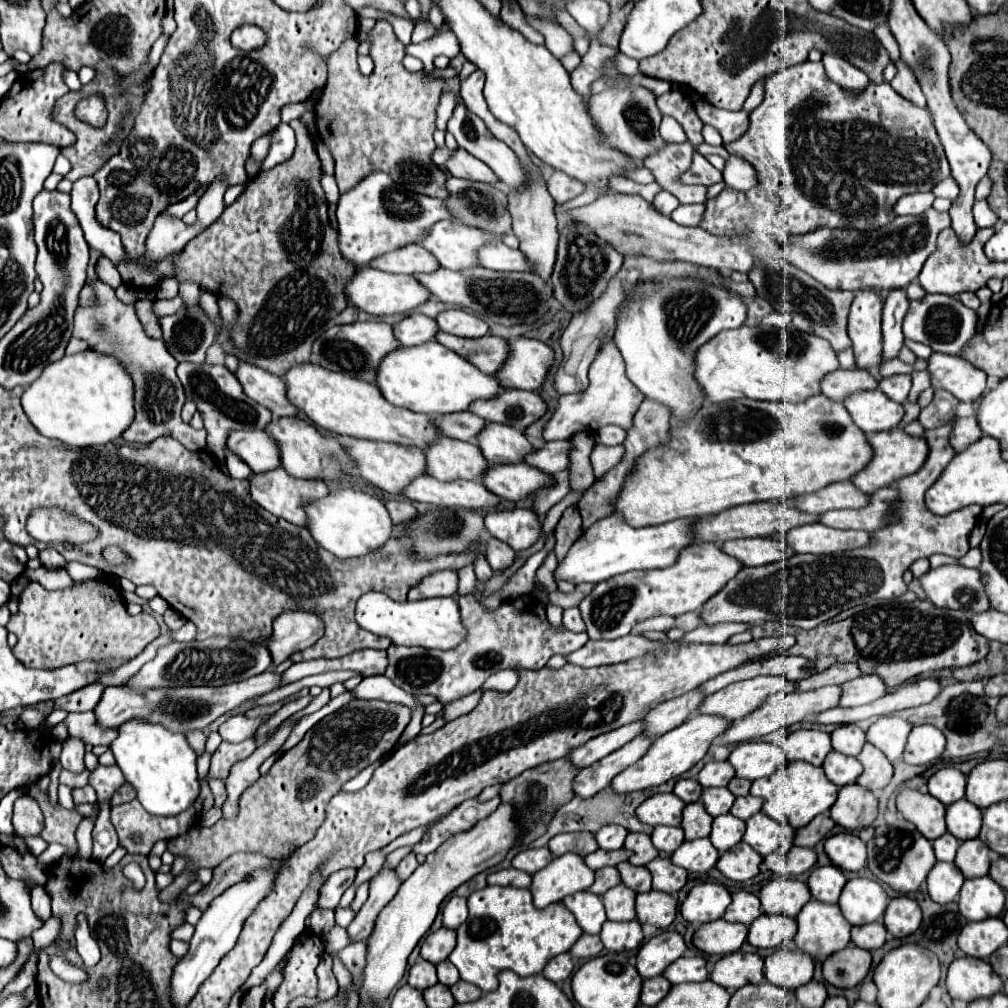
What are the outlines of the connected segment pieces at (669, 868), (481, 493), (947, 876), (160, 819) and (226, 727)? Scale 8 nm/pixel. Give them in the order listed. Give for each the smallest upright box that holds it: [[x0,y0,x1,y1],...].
[[647,858,687,894],[403,474,499,510],[927,862,965,904],[111,800,195,856],[219,714,269,742]]

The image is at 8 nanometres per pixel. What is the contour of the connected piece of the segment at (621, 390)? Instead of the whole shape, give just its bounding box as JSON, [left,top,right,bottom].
[543,342,643,440]

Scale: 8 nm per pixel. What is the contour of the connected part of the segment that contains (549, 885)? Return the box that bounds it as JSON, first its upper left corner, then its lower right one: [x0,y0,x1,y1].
[531,854,593,908]

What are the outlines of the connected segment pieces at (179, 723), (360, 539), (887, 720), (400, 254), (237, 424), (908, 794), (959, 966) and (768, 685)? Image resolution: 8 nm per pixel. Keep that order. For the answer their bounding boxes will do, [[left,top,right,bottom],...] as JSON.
[[95,670,279,732],[303,488,393,558],[867,716,911,762],[369,244,439,274],[177,362,271,470],[897,790,947,840],[945,956,1003,1002],[697,676,795,722]]

